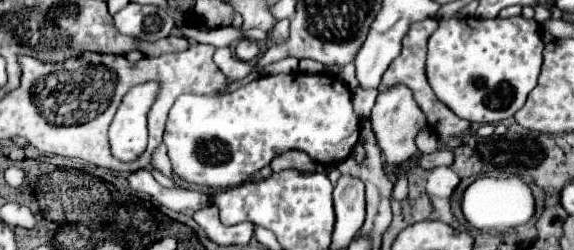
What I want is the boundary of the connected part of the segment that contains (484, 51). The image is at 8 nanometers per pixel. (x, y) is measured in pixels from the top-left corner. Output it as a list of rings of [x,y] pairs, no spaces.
[[[444,19],[428,39],[426,75],[436,97],[458,117],[476,123],[500,123],[514,117],[536,87],[542,65],[540,25],[534,19]]]

